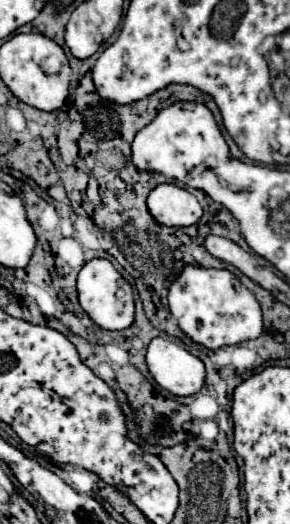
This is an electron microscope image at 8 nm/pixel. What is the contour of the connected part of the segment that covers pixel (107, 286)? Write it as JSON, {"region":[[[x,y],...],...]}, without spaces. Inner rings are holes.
{"region":[[[91,259],[83,265],[77,279],[79,303],[83,311],[101,327],[101,329],[127,329],[135,319],[135,303],[131,285],[119,275],[107,259]]]}

